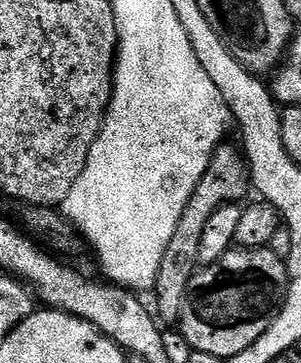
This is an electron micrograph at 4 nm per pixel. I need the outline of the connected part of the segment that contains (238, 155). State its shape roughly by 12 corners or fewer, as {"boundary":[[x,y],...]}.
{"boundary":[[222,144],[182,212],[154,287],[154,310],[181,321],[202,234],[253,189],[245,151]]}

